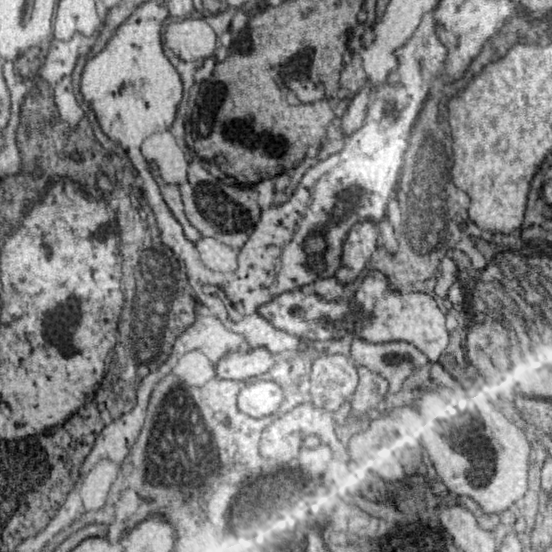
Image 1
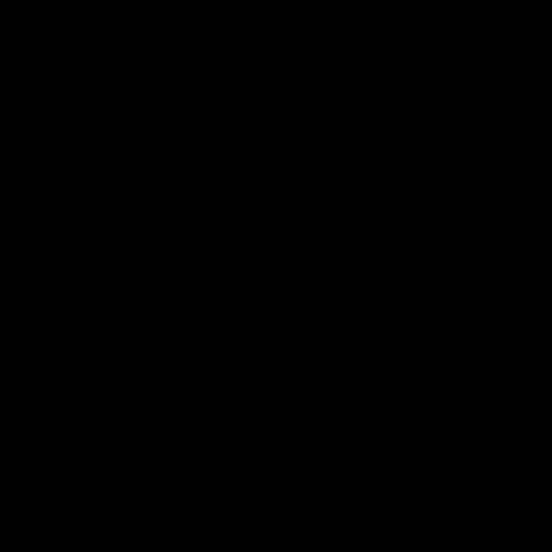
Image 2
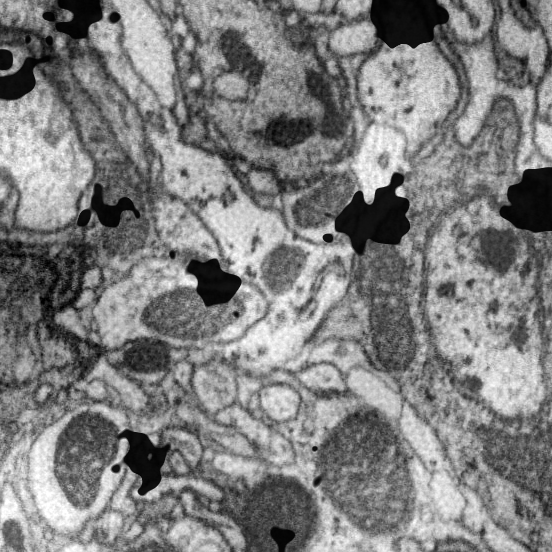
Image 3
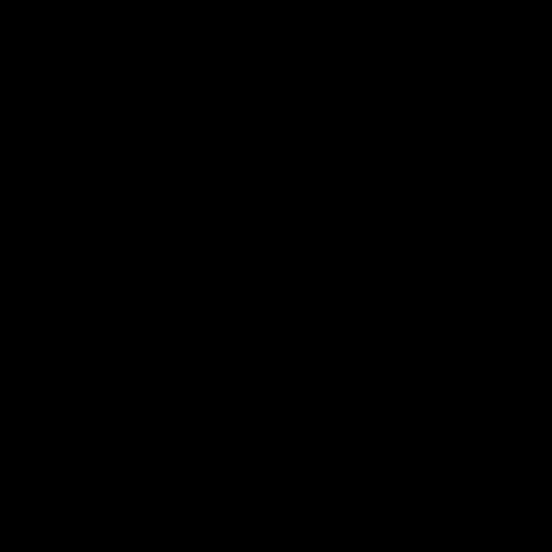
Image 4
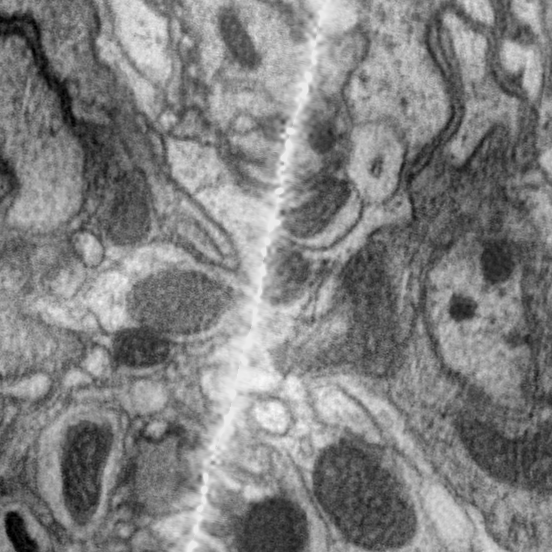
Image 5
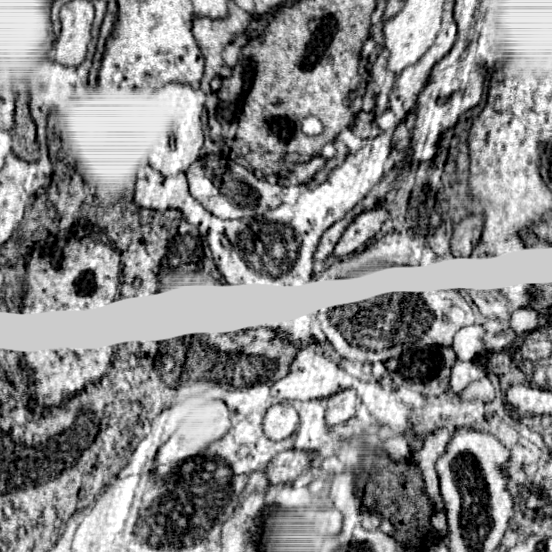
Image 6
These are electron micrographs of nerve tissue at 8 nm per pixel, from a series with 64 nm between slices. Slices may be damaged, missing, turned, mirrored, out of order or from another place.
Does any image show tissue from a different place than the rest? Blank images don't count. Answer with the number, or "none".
none

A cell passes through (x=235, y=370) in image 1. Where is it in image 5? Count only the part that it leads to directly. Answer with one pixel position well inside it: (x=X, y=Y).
(x=332, y=407)

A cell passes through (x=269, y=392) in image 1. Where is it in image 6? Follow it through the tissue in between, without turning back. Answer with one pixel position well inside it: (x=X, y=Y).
(x=281, y=422)

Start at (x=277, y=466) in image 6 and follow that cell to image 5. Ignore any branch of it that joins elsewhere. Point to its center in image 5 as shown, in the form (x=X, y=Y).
(x=254, y=460)

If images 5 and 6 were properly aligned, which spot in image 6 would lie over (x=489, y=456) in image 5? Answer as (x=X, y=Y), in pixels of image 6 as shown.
(x=61, y=462)

